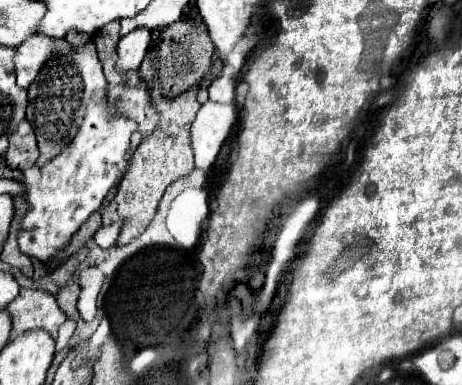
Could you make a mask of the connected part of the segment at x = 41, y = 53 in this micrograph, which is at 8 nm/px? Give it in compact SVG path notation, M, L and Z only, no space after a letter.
M34 35L22 47L16 47L16 79L18 85L28 89L38 77L44 63L56 55L70 55L70 43L66 39L54 39L48 35Z

